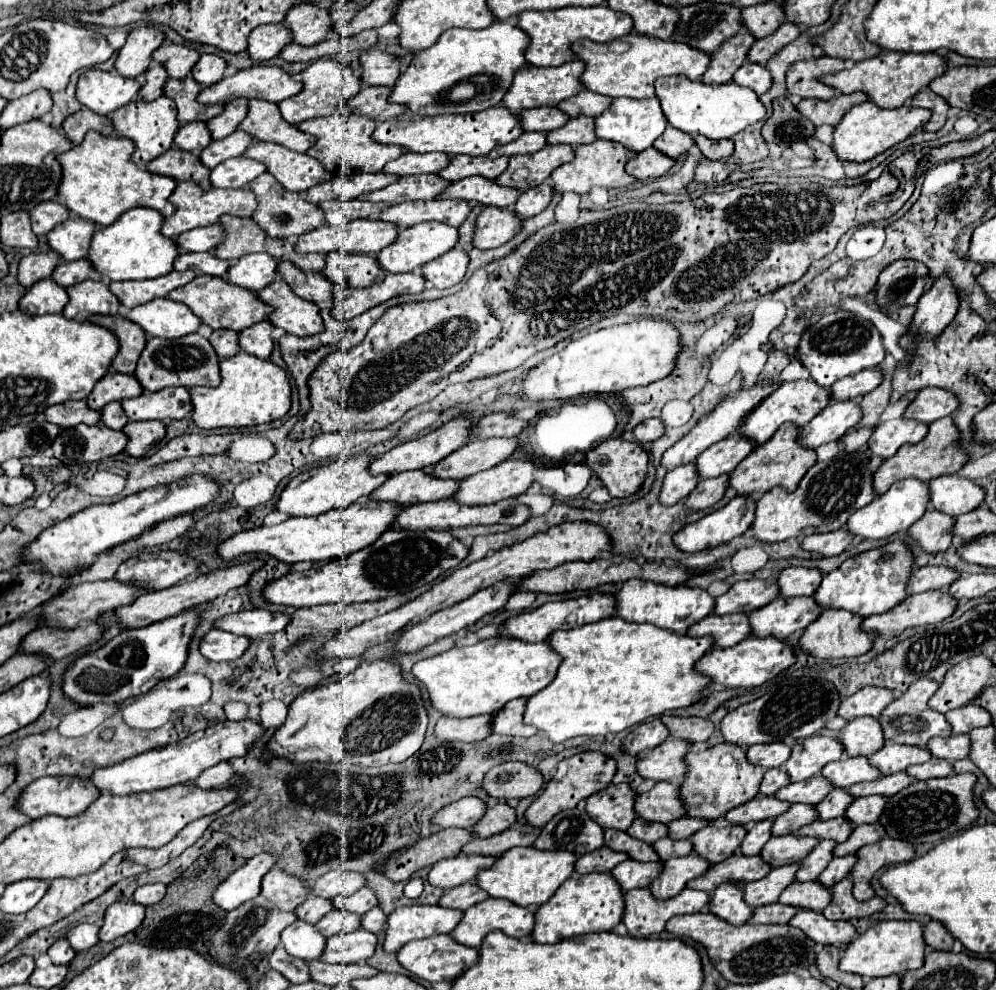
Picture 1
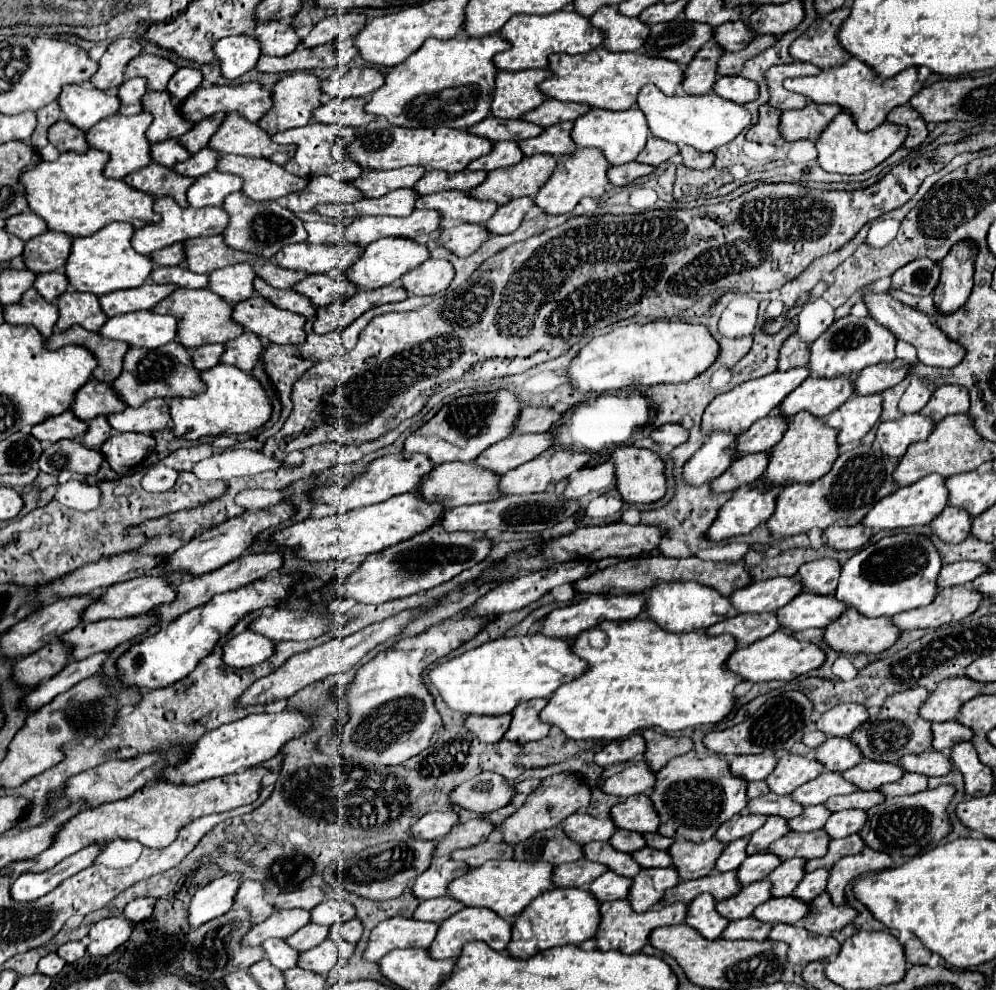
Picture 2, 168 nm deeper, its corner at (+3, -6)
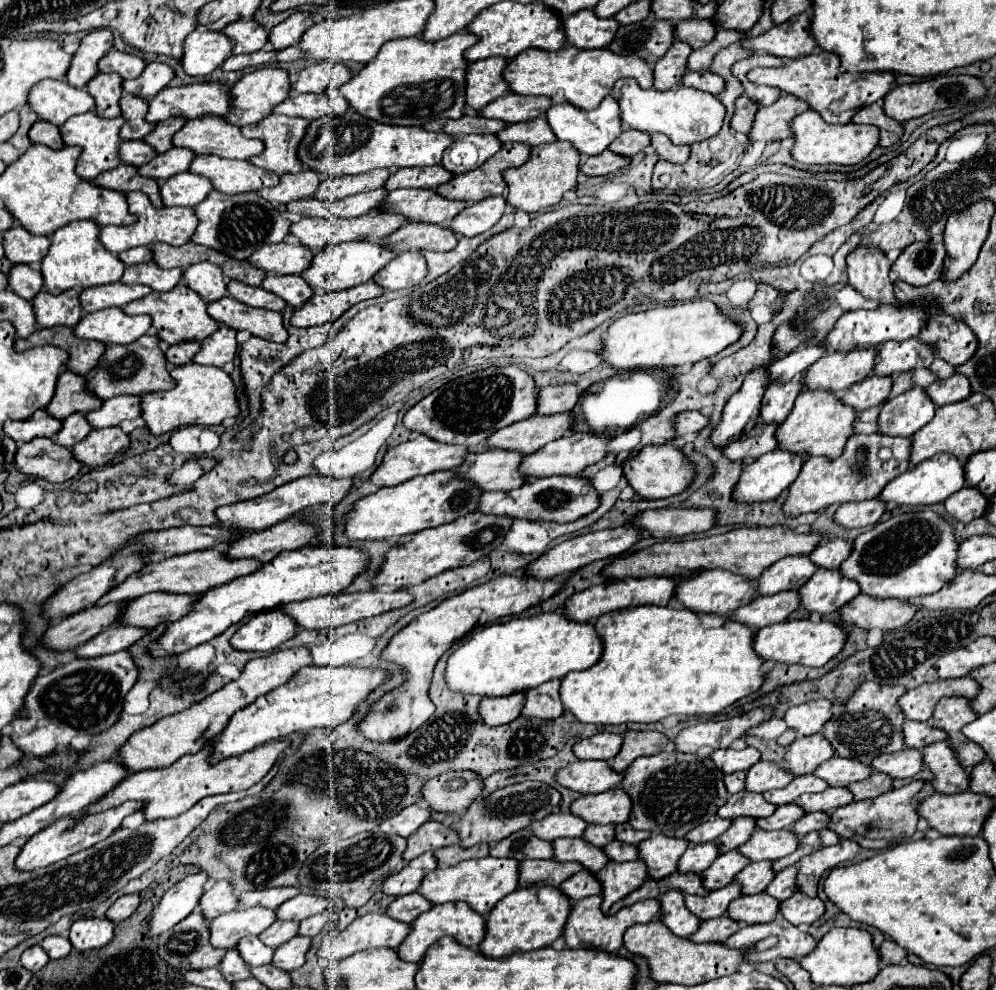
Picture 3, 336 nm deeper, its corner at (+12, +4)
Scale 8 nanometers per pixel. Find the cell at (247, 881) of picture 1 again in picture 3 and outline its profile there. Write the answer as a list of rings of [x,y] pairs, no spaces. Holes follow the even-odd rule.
[[[192,874],[174,884],[162,900],[152,908],[152,916],[148,920],[146,936],[160,936],[162,932],[170,930],[174,924],[178,924],[182,918],[186,918],[196,906],[202,896],[202,886],[206,882],[206,874]]]

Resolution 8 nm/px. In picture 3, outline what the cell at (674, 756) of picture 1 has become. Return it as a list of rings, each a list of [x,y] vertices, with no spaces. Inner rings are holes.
[[[576,760],[556,772],[556,782],[580,794],[598,794],[622,782],[622,774],[614,772],[602,760]]]

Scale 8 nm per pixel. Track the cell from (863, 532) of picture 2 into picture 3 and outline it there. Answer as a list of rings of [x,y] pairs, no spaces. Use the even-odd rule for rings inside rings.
[[[880,498],[868,502],[846,502],[844,506],[838,508],[834,520],[844,528],[862,528],[876,524],[884,514],[884,510],[886,506],[884,502],[880,502]]]

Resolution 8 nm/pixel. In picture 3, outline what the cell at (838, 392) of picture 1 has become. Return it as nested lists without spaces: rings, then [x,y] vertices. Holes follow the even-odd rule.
[[[918,338],[904,340],[904,342],[884,342],[876,358],[878,362],[874,366],[874,374],[890,376],[914,368],[930,368],[934,358],[936,356],[932,346]]]

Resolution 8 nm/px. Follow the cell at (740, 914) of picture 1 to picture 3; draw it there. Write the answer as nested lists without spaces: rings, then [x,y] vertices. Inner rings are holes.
[[[668,890],[668,894],[662,894],[658,898],[660,902],[660,920],[668,930],[680,938],[686,938],[698,930],[700,920],[694,914],[688,914],[688,908],[684,906],[684,894],[678,890]]]

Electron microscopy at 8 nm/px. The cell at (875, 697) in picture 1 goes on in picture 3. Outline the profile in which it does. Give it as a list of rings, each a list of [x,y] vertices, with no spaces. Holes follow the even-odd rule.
[[[826,698],[820,700],[812,700],[794,708],[788,708],[784,714],[784,722],[788,724],[788,728],[796,730],[800,736],[810,736],[822,730],[824,722],[828,722],[832,718],[832,702],[828,702]]]

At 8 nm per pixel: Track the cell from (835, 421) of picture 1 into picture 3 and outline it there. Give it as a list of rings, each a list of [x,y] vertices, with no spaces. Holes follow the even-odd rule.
[[[868,376],[862,382],[856,382],[842,394],[842,402],[856,408],[858,412],[878,406],[888,400],[892,388],[892,376]]]

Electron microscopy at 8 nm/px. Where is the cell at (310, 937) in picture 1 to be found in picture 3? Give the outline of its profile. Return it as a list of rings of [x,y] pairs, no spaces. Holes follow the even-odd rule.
[[[248,936],[248,938],[242,938],[238,942],[238,952],[240,956],[244,958],[244,962],[254,968],[254,966],[262,966],[262,964],[270,964],[272,962],[272,954],[274,950],[266,944],[262,944],[258,940],[258,936]]]

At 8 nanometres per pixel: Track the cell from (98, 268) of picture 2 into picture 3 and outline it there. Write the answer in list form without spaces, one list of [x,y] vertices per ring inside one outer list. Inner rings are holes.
[[[88,220],[70,222],[68,226],[62,226],[50,236],[50,248],[48,254],[42,258],[42,278],[44,278],[44,290],[50,294],[60,294],[64,290],[84,290],[90,286],[100,284],[112,284],[122,278],[124,264],[118,260],[116,254],[104,250],[104,246],[98,242],[100,226]]]

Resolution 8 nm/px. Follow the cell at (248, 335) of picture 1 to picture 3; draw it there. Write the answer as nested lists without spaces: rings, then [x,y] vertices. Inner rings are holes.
[[[222,326],[212,336],[204,338],[200,342],[200,352],[196,354],[196,358],[192,362],[220,368],[220,366],[234,360],[236,350],[238,350],[236,330],[232,330],[228,326]]]

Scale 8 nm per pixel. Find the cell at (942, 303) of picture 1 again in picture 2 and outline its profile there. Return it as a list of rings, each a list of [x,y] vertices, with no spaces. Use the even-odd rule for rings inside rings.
[[[969,242],[955,244],[941,260],[941,278],[933,290],[937,316],[953,314],[967,302],[973,288],[973,260],[975,246]]]

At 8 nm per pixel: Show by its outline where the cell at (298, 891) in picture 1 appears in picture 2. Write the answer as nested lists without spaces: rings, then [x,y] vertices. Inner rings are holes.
[[[245,880],[239,886],[239,892],[235,896],[235,904],[241,908],[247,908],[257,924],[261,920],[267,920],[275,912],[273,904],[265,898],[265,888],[261,888],[259,880]]]

